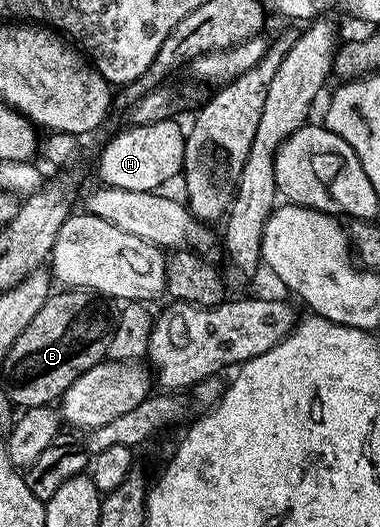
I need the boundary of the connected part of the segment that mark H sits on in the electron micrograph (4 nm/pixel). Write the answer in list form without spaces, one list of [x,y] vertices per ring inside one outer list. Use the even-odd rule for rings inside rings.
[[[175,118],[156,121],[156,123],[128,125],[126,129],[116,134],[108,143],[103,144],[97,158],[98,159],[98,177],[103,186],[122,187],[128,191],[146,191],[155,192],[164,183],[170,179],[176,178],[183,172],[185,155],[185,130],[177,124]]]

